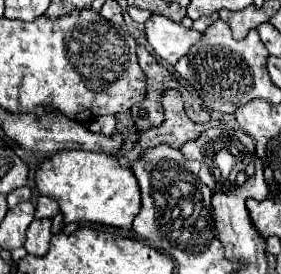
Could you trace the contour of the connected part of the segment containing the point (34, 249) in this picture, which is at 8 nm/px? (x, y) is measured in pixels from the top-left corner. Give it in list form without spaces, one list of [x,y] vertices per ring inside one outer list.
[[[35,219],[27,229],[25,249],[31,255],[45,255],[51,241],[51,219]]]

